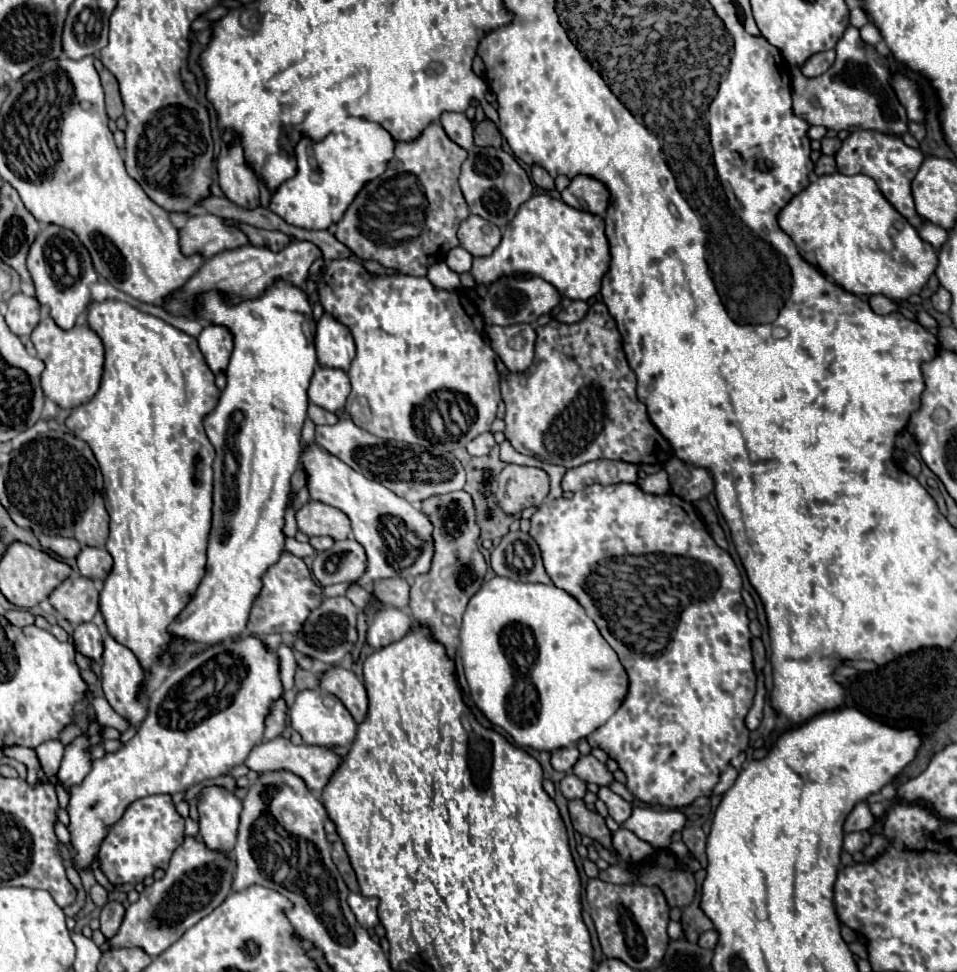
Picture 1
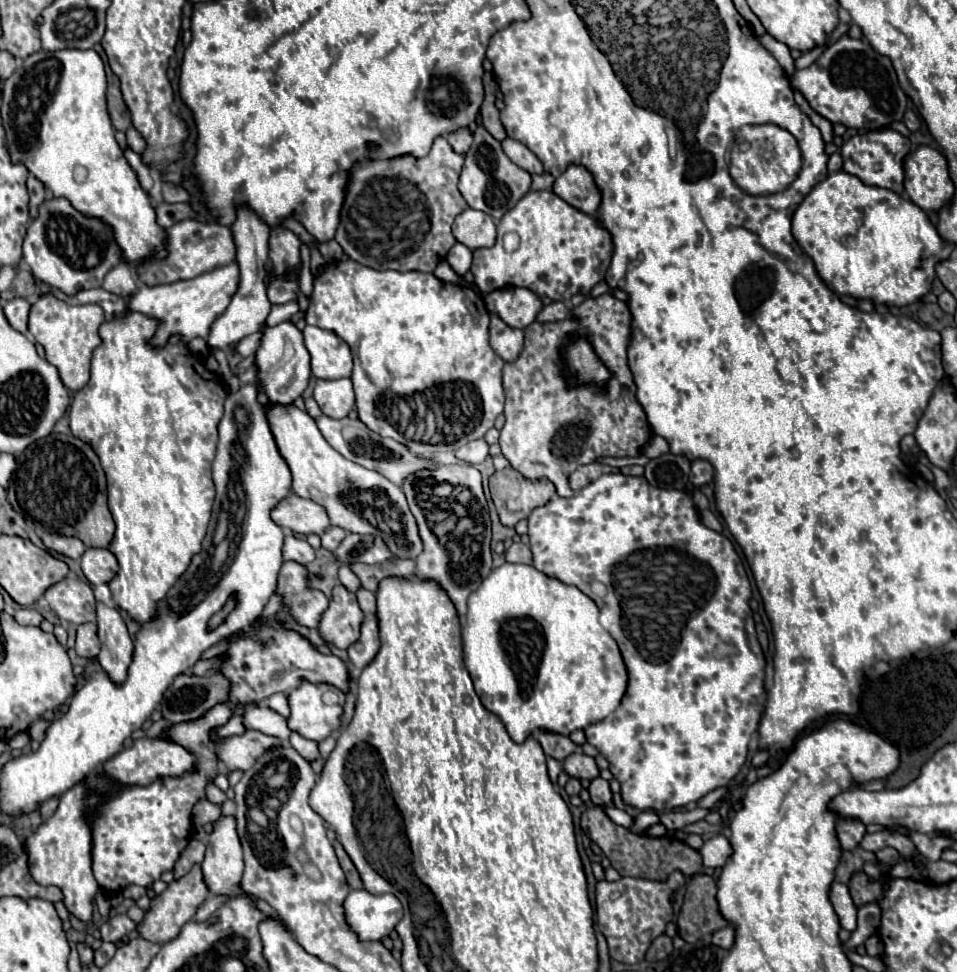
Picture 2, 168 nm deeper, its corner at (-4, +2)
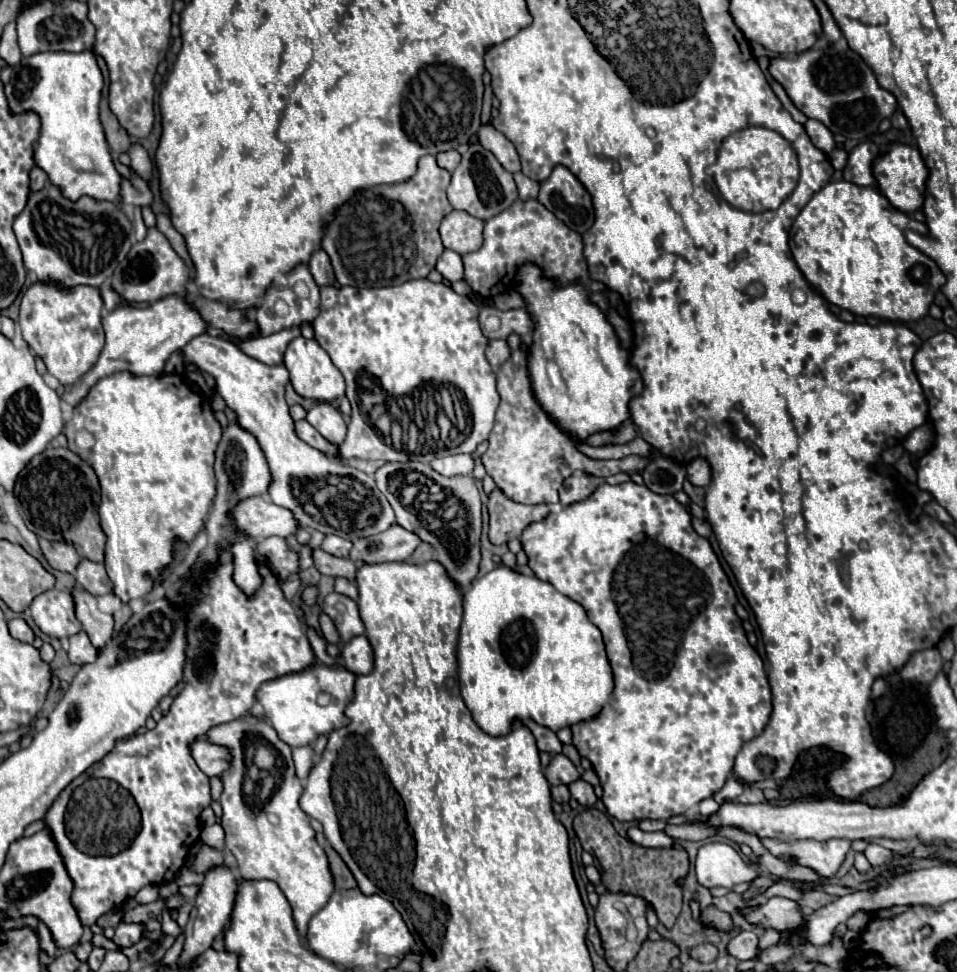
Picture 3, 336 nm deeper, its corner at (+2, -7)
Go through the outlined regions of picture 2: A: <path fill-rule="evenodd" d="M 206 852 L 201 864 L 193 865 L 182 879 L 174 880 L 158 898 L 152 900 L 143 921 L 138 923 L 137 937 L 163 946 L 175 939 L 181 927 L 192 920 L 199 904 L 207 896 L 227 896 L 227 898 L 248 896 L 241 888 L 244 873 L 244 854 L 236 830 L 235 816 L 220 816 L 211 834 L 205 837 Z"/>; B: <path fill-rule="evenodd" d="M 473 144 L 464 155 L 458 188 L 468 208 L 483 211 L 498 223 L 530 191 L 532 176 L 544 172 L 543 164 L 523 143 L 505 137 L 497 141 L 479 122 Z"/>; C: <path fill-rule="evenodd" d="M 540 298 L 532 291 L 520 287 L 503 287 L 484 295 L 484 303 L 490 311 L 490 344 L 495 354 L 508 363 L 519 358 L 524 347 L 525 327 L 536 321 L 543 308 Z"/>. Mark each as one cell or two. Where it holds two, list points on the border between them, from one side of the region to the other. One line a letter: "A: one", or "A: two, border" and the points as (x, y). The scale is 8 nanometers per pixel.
A: two, border (200, 864), (202, 880), (206, 891), (210, 895)
B: two, border (500, 141), (502, 150), (518, 166), (527, 170), (532, 175)
C: two, border (490, 314), (494, 312), (509, 326), (522, 330)

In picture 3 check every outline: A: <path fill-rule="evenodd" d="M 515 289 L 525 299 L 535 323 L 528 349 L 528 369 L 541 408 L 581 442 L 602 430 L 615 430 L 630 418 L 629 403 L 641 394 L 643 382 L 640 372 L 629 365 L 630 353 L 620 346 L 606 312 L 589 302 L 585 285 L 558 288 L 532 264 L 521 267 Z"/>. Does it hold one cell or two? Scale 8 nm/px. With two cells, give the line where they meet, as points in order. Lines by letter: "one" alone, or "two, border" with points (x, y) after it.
A: one

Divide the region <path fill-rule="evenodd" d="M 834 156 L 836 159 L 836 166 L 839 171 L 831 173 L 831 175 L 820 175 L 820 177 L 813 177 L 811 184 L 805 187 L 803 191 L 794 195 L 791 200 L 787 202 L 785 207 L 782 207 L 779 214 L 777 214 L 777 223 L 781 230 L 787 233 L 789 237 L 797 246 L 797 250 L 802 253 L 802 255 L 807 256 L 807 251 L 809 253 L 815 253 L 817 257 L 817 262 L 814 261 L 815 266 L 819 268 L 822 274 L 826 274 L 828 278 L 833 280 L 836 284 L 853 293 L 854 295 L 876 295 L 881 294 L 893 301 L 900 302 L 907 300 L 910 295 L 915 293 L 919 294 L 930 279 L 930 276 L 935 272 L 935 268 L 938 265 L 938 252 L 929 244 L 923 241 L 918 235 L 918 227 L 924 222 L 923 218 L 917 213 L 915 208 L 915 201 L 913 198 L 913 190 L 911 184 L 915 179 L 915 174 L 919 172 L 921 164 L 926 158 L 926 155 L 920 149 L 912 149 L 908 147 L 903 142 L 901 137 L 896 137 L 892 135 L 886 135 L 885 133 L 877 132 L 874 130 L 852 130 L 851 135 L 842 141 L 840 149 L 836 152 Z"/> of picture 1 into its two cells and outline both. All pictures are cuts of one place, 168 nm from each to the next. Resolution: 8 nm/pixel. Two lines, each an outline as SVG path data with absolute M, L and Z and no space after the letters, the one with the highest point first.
M852 130L851 135L842 141L840 149L834 156L836 166L844 175L867 175L877 183L885 199L903 215L905 219L918 229L924 222L917 213L911 184L915 174L919 172L926 155L920 149L912 149L901 137L886 135L874 130Z
M837 171L813 177L809 186L782 207L777 214L777 223L802 255L807 256L807 251L815 253L817 262L814 264L822 274L854 295L881 294L899 303L910 295L919 294L938 265L938 252L919 237L918 230L897 212L882 195L877 183L867 175L850 176Z

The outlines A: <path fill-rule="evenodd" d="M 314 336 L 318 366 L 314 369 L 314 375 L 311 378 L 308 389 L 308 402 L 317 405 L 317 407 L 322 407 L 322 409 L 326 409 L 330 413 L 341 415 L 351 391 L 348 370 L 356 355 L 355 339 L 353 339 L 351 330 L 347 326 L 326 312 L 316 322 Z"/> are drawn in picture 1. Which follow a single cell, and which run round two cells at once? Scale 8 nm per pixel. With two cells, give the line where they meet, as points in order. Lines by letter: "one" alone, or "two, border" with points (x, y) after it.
A: two, border (318, 364), (342, 368), (347, 372)

